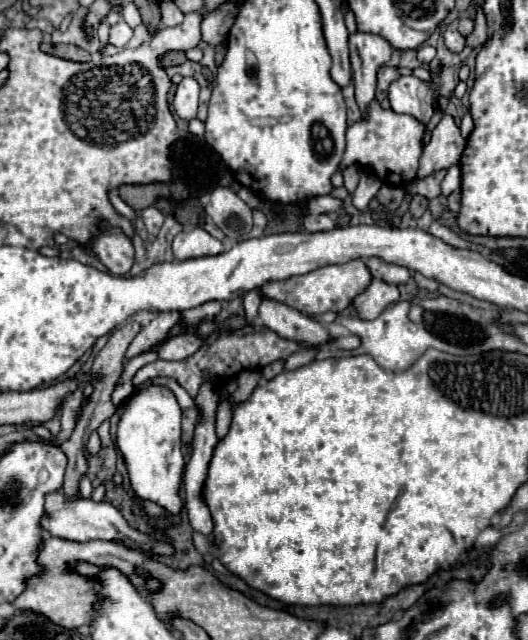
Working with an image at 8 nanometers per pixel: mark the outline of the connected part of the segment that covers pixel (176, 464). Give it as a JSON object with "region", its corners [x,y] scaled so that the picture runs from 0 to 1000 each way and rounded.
{"region":[[[284,602],[261,611],[227,648],[220,695],[242,733],[246,761],[258,777],[288,783],[314,795],[322,805],[337,805],[348,792],[341,777],[341,758],[348,752],[348,711],[341,686],[345,639],[330,614],[311,602]]]}

